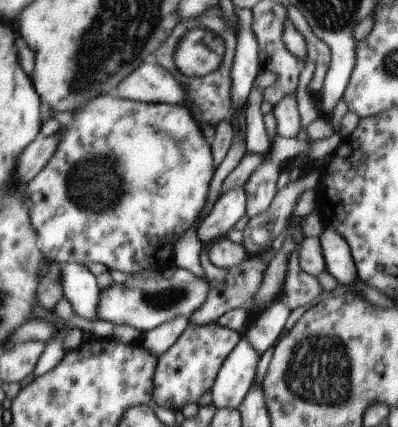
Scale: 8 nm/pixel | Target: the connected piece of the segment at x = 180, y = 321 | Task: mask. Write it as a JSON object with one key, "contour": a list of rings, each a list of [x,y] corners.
{"contour":[[[176,317],[159,327],[142,334],[141,342],[153,355],[163,355],[171,349],[175,342],[184,334],[190,326],[190,320],[186,317]]]}

